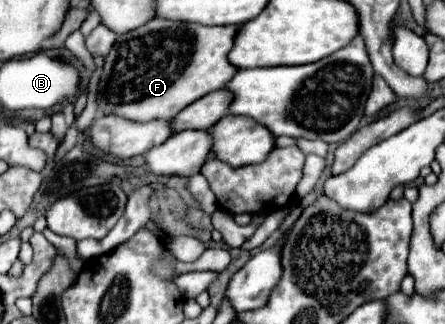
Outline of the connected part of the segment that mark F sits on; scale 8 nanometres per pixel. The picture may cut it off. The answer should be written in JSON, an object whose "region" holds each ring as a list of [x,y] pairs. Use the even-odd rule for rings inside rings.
{"region":[[[152,19],[146,25],[124,33],[106,55],[104,77],[98,87],[102,115],[118,113],[130,121],[152,121],[176,117],[196,99],[222,89],[236,75],[228,53],[234,47],[238,25],[200,25],[168,19]]]}

